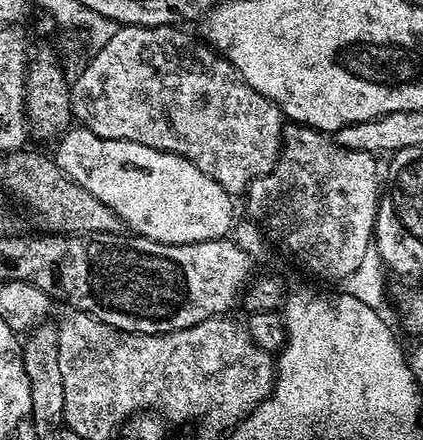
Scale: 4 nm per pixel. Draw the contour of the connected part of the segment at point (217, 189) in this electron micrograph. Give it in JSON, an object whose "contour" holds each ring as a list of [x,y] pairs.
{"contour":[[[84,128],[66,130],[56,146],[57,167],[75,184],[87,188],[91,196],[103,200],[134,234],[178,246],[223,238],[234,229],[234,195],[183,156],[127,140],[95,136],[95,132]]]}

